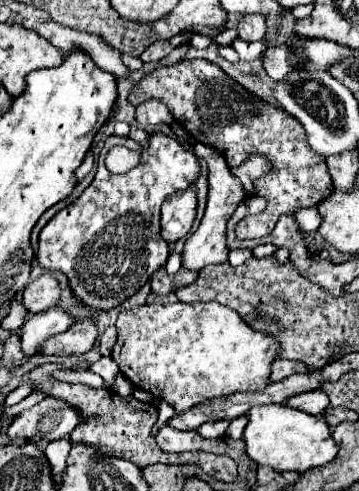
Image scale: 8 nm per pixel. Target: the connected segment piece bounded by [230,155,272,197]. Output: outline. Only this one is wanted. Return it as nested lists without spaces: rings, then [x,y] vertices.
[[[250,155],[246,163],[238,167],[230,167],[230,173],[242,181],[246,197],[250,197],[254,193],[254,181],[260,179],[260,175],[270,173],[270,169],[272,169],[272,163],[270,159],[266,159],[266,155]]]

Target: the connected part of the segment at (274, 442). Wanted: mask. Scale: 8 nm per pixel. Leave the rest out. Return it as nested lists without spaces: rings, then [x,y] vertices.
[[[258,405],[248,413],[248,425],[244,431],[246,453],[258,465],[268,465],[274,471],[308,471],[312,467],[322,467],[330,463],[338,445],[330,435],[330,429],[322,417],[302,413],[286,405]]]

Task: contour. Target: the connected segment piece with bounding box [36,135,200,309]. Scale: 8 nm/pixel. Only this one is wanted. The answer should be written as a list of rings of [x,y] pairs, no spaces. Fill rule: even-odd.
[[[114,135],[106,139],[94,181],[42,229],[36,257],[42,267],[64,271],[76,297],[92,309],[120,305],[166,265],[170,249],[160,235],[160,205],[176,191],[194,185],[200,171],[196,157],[184,151],[176,139],[152,135],[150,147],[140,155],[140,163],[128,173],[114,175],[104,165],[104,157],[114,145],[132,151],[140,149],[130,137]]]

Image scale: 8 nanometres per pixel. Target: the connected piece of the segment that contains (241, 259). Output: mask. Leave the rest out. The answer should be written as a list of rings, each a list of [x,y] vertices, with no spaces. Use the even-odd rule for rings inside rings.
[[[232,249],[230,251],[230,265],[238,267],[238,265],[246,263],[250,257],[252,257],[252,251],[250,249]]]

